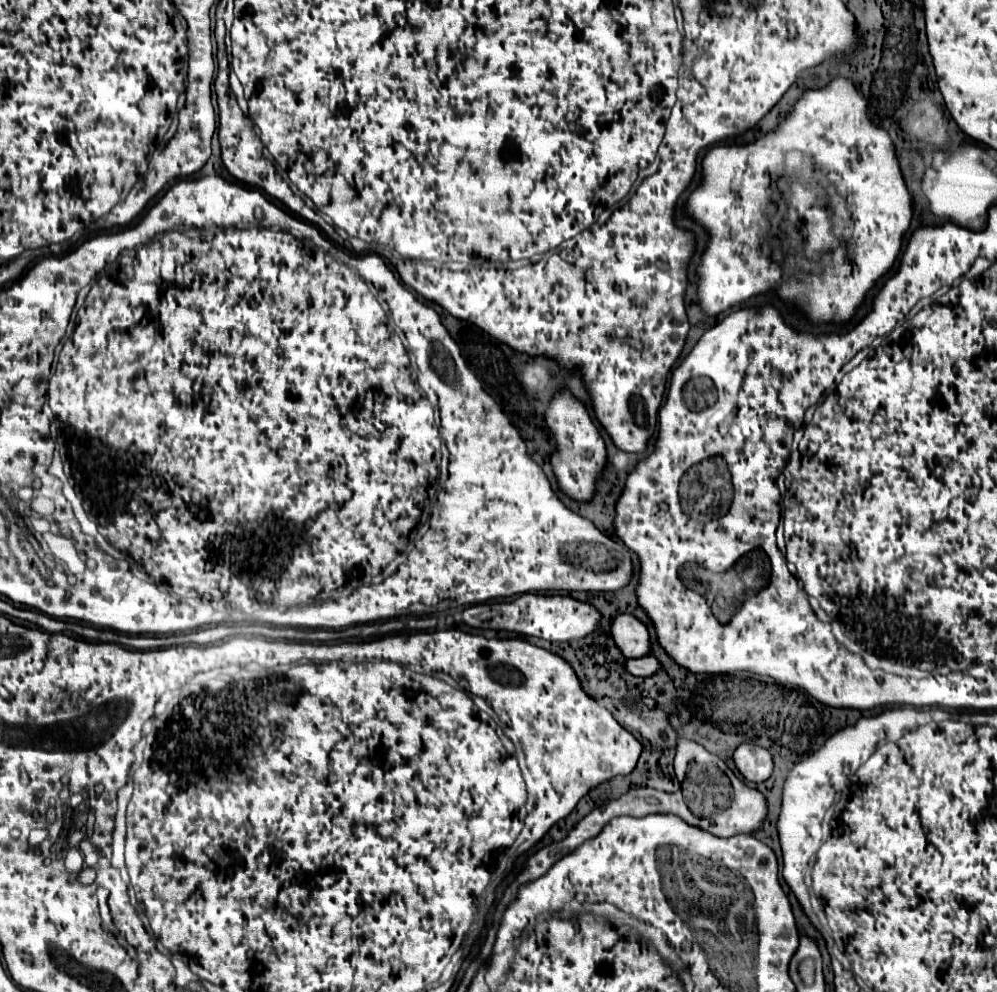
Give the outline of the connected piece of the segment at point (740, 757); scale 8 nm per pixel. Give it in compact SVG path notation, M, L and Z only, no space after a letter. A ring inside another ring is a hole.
M741 744L735 750L735 766L749 782L763 782L773 774L773 756L757 744Z

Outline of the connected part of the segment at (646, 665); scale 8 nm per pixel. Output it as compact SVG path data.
M647 654L643 658L631 658L625 666L635 676L653 676L657 674L657 670L661 670L661 662L653 654Z

